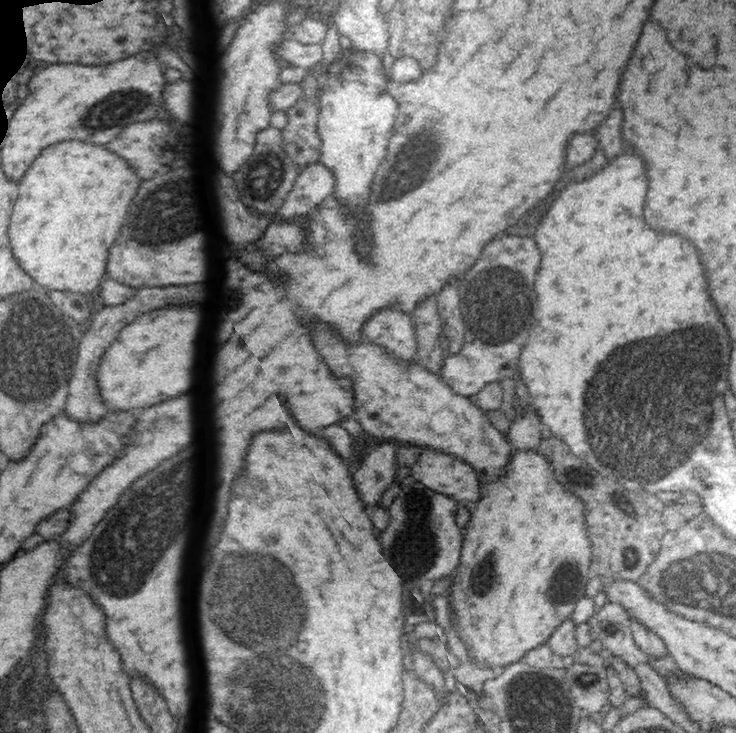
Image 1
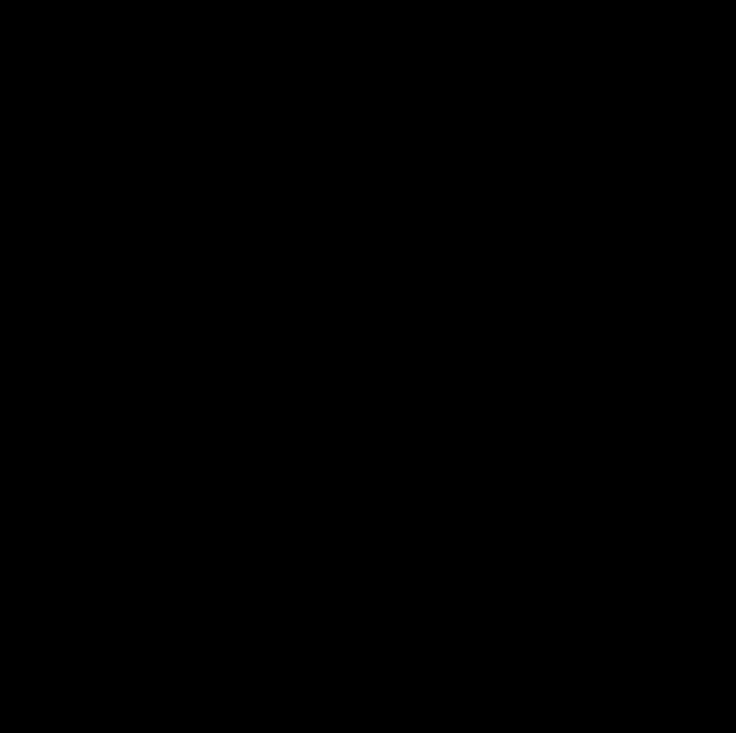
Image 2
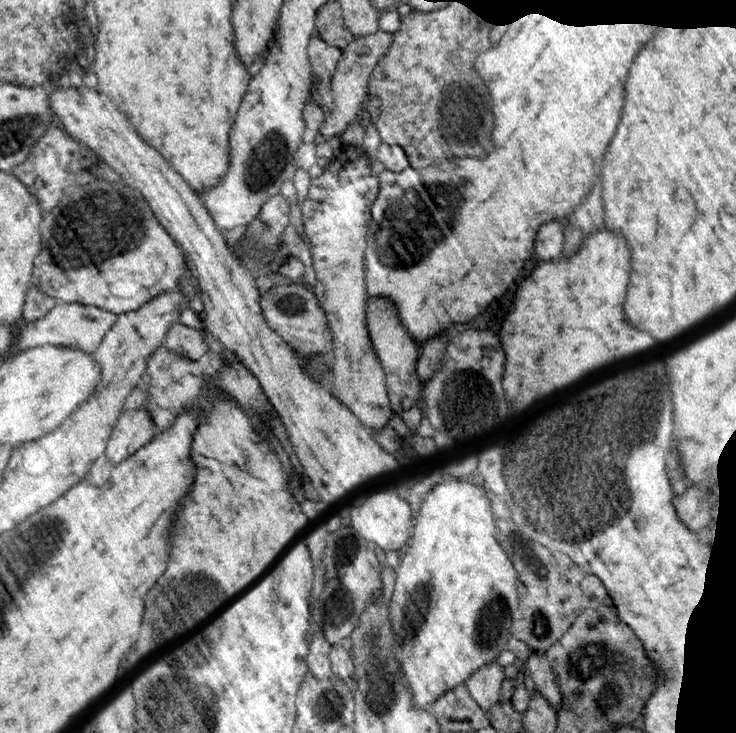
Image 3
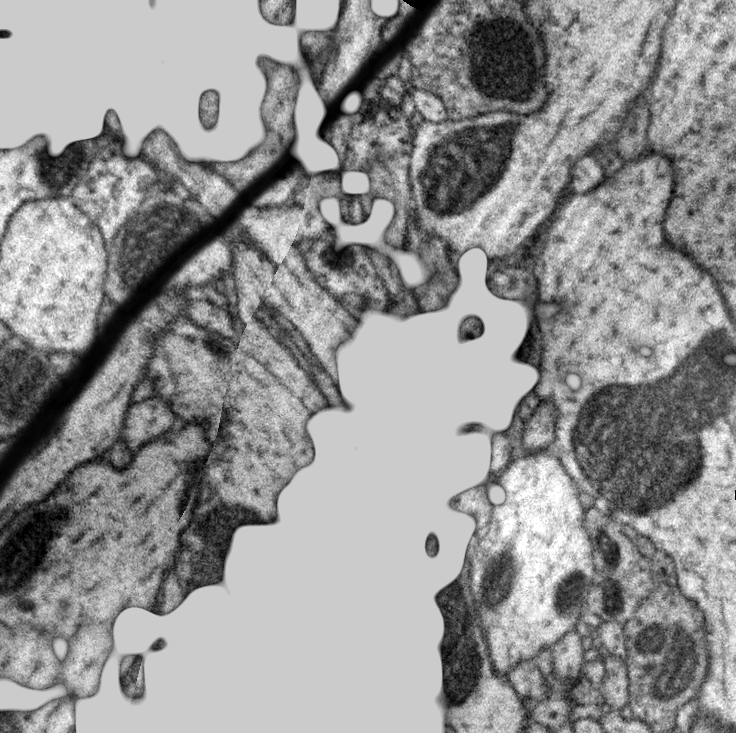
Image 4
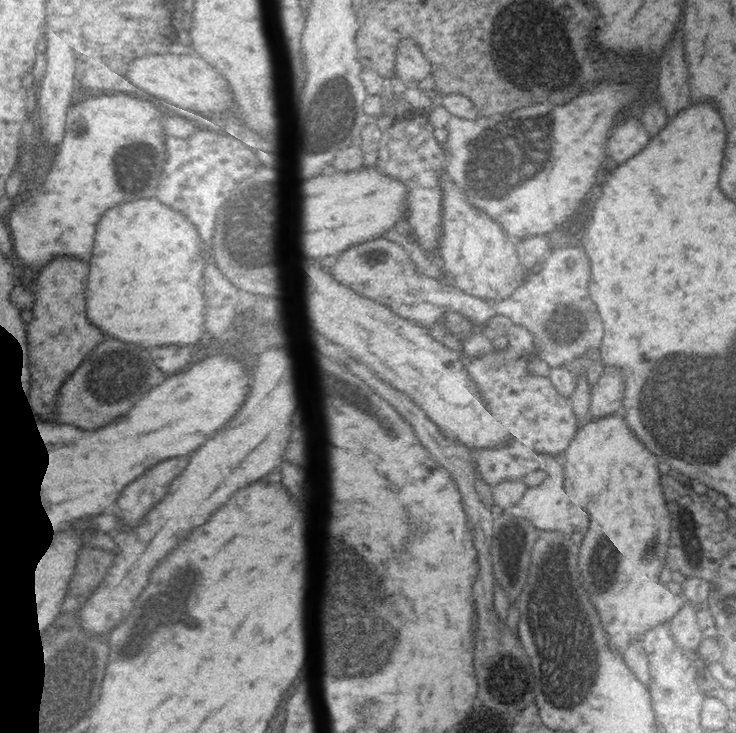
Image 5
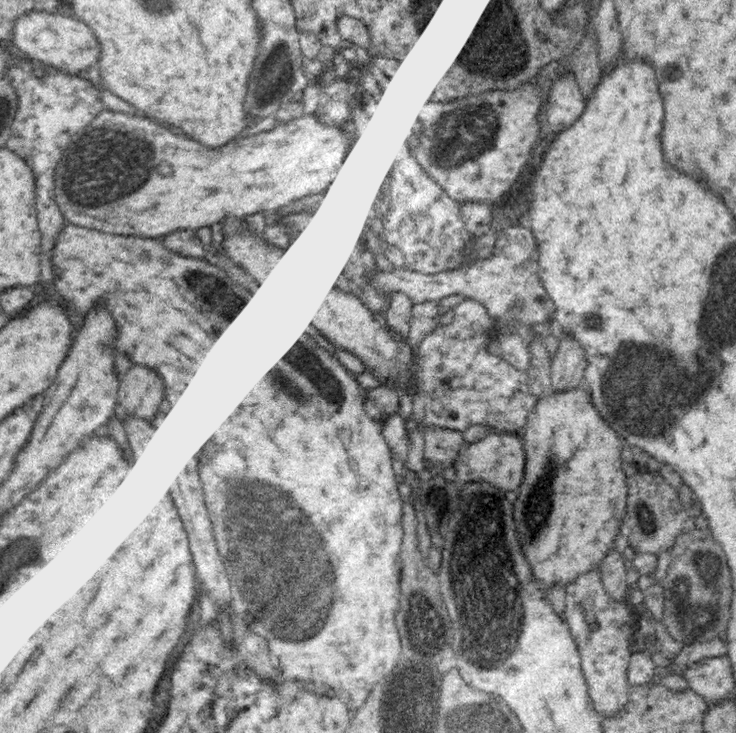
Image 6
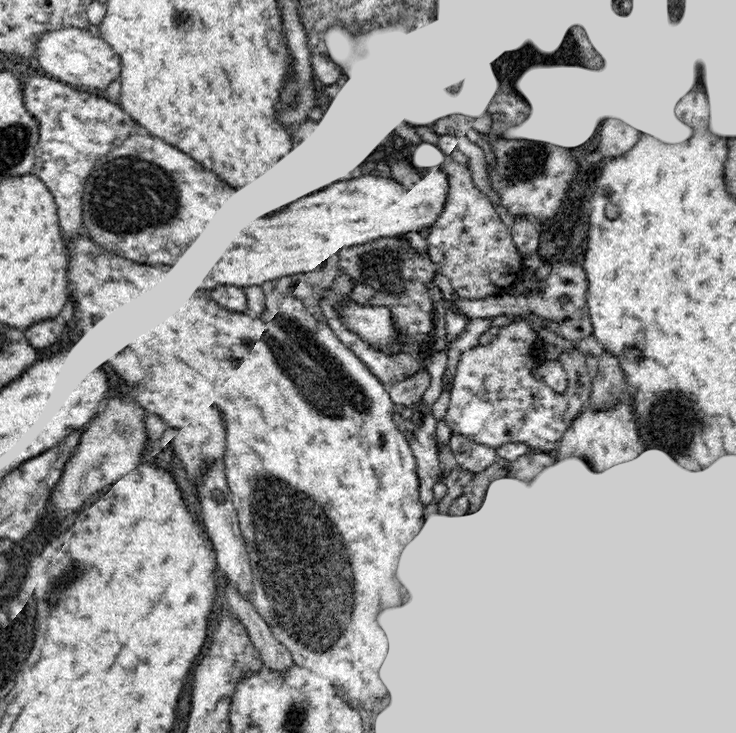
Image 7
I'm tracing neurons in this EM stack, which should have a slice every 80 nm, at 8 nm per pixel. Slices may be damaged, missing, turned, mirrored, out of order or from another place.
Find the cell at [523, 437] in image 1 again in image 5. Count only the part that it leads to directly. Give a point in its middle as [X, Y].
[608, 396]

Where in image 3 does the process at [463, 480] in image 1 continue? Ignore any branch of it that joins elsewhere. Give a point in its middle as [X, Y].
[384, 520]

